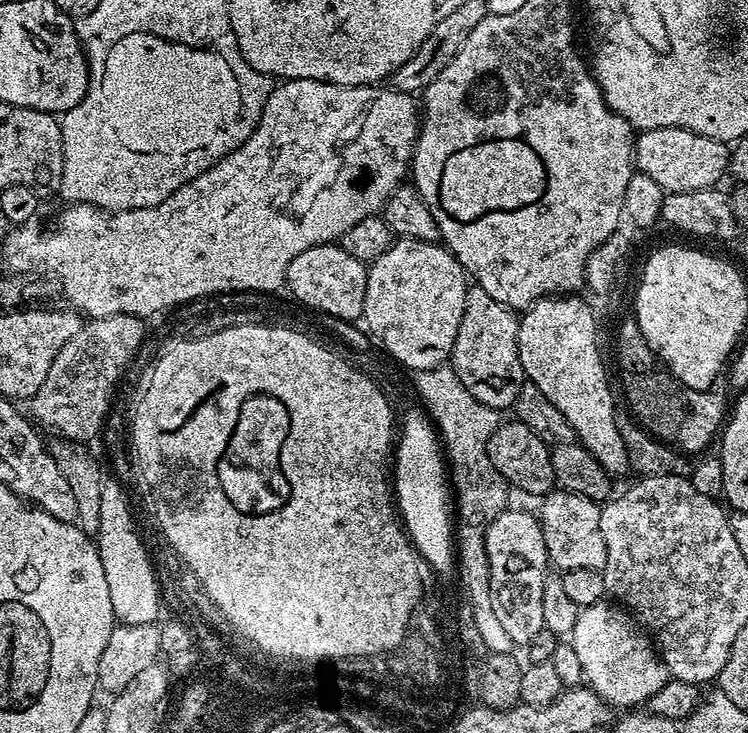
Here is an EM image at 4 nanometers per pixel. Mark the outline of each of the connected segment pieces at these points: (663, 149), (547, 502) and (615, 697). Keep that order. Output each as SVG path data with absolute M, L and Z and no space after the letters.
M645 128L634 140L635 167L648 178L654 178L666 194L717 187L719 180L725 179L729 155L725 141L706 138L685 128Z
M563 490L547 493L539 504L538 519L546 542L549 565L560 572L603 569L606 562L606 542L602 542L600 529L601 505L589 496Z
M607 601L579 611L570 633L570 643L582 665L585 683L613 708L628 710L639 707L643 705L640 703L647 703L671 680L659 651L635 617L623 607Z

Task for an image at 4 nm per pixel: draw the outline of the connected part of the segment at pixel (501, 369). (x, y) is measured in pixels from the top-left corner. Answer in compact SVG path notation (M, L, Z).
M469 287L466 306L462 310L462 326L458 326L458 338L454 338L450 367L478 402L497 410L511 409L518 398L518 390L522 390L526 383L522 362L518 358L519 325L513 309L502 306L502 302L494 302L486 290Z

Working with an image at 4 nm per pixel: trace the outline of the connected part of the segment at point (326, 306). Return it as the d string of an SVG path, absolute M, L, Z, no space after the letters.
M333 242L310 246L310 250L302 250L302 254L298 254L298 258L294 258L294 262L290 262L286 288L287 291L292 291L293 297L291 296L291 299L305 309L312 309L315 313L324 312L334 318L356 322L364 314L367 277L368 269L365 261L358 259L354 254L350 254L345 248L341 248L339 243Z

